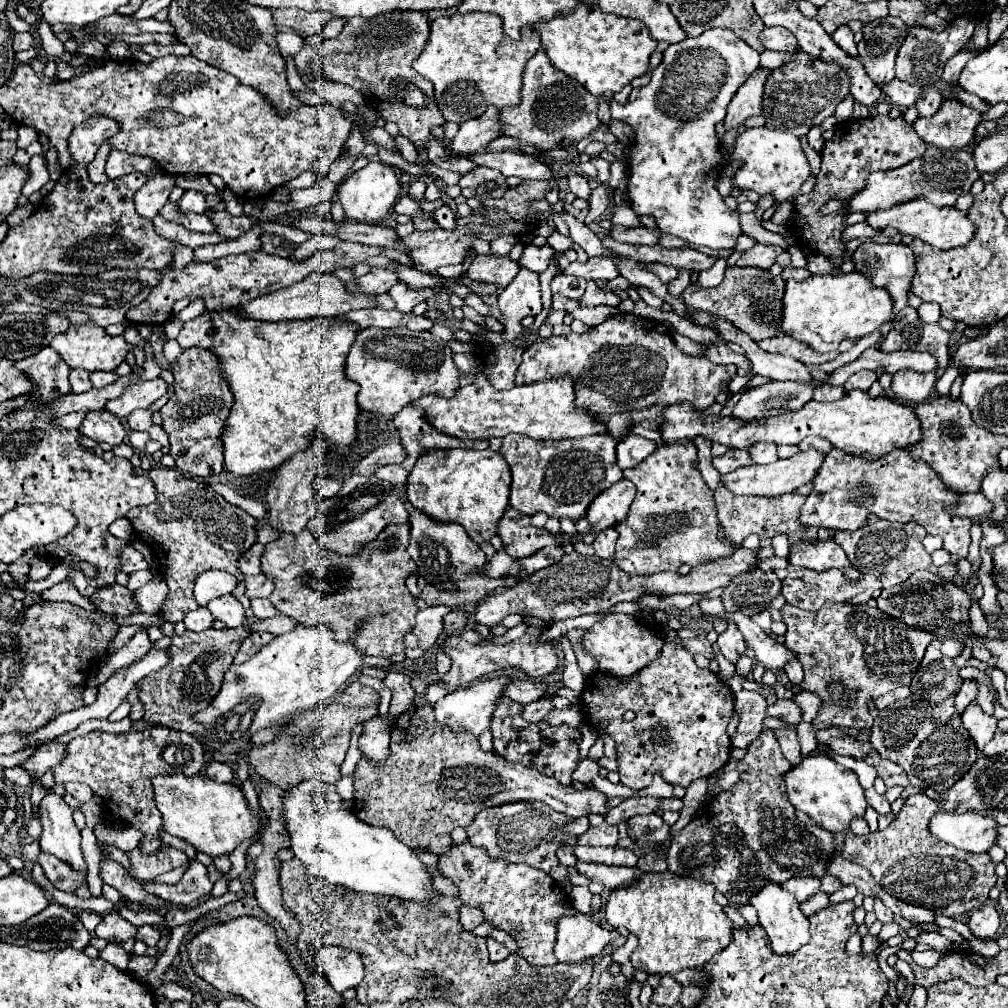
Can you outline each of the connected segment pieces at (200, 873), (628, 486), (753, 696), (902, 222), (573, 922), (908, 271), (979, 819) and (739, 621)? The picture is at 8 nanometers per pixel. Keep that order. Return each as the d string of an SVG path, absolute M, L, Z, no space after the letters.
M193 860L189 864L189 868L185 870L185 874L181 876L181 880L173 886L167 886L167 884L147 884L145 890L163 898L163 900L169 900L173 904L191 904L193 900L199 900L201 896L207 896L213 888L213 882L207 878L207 868Z
M619 480L615 486L601 492L587 508L587 520L591 524L591 534L597 536L599 532L615 526L623 520L629 512L629 506L635 496L635 486L629 480Z
M741 690L735 694L735 710L741 712L737 732L731 738L735 748L747 748L747 744L751 744L751 740L755 740L755 736L763 732L763 720L767 718L765 708L767 702L757 692Z
M917 198L917 200L907 202L907 204L899 204L899 206L889 208L889 210L871 212L871 214L867 214L867 224L871 228L875 228L877 232L885 230L885 228L895 228L897 234L919 238L919 240L923 240L923 242L931 244L933 248L939 248L939 250L963 246L975 234L975 224L963 212L957 212L951 206L937 208L929 200L923 200L923 198Z
M585 914L563 916L557 924L555 956L563 964L583 964L589 958L601 956L617 936L621 936L617 930L605 930Z
M863 242L851 262L855 264L855 272L871 278L871 284L875 284L877 288L887 288L893 304L895 304L895 312L893 312L893 318L907 306L907 294L911 290L911 282L913 282L913 276L915 276L915 256L911 252L909 246L903 246L903 244L877 244L877 242Z
M937 812L931 818L931 834L935 834L939 840L947 844L953 844L959 850L977 854L989 852L989 848L995 846L999 840L995 820L975 812L965 814Z
M733 612L733 614L725 614L723 618L725 618L727 622L733 620L733 622L739 626L741 634L745 636L747 646L751 646L751 648L755 650L757 660L759 660L765 668L769 668L769 670L785 668L789 662L797 660L795 654L793 654L787 646L775 642L775 640L773 640L769 634L765 634L749 616L745 616L745 614L741 614L741 612Z

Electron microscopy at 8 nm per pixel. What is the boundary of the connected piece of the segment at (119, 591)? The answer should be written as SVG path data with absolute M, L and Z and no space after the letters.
M111 584L107 588L99 588L99 592L95 592L95 596L91 596L91 600L95 602L95 606L107 614L121 614L121 616L129 616L129 614L137 614L137 606L131 598L133 594L127 590L127 586L121 584Z

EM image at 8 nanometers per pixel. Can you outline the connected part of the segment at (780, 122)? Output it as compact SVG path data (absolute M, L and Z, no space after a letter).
M799 52L791 62L779 66L765 84L763 114L765 126L773 130L785 130L795 136L805 136L809 128L819 126L825 118L833 116L835 106L849 94L849 78L837 64L821 62L819 58Z

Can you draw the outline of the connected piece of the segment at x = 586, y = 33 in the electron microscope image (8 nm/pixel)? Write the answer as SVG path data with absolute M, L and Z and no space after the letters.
M577 4L573 12L557 14L553 20L535 26L535 30L555 70L583 84L593 96L615 94L633 78L649 72L649 56L657 46L643 22L605 14L595 4Z

